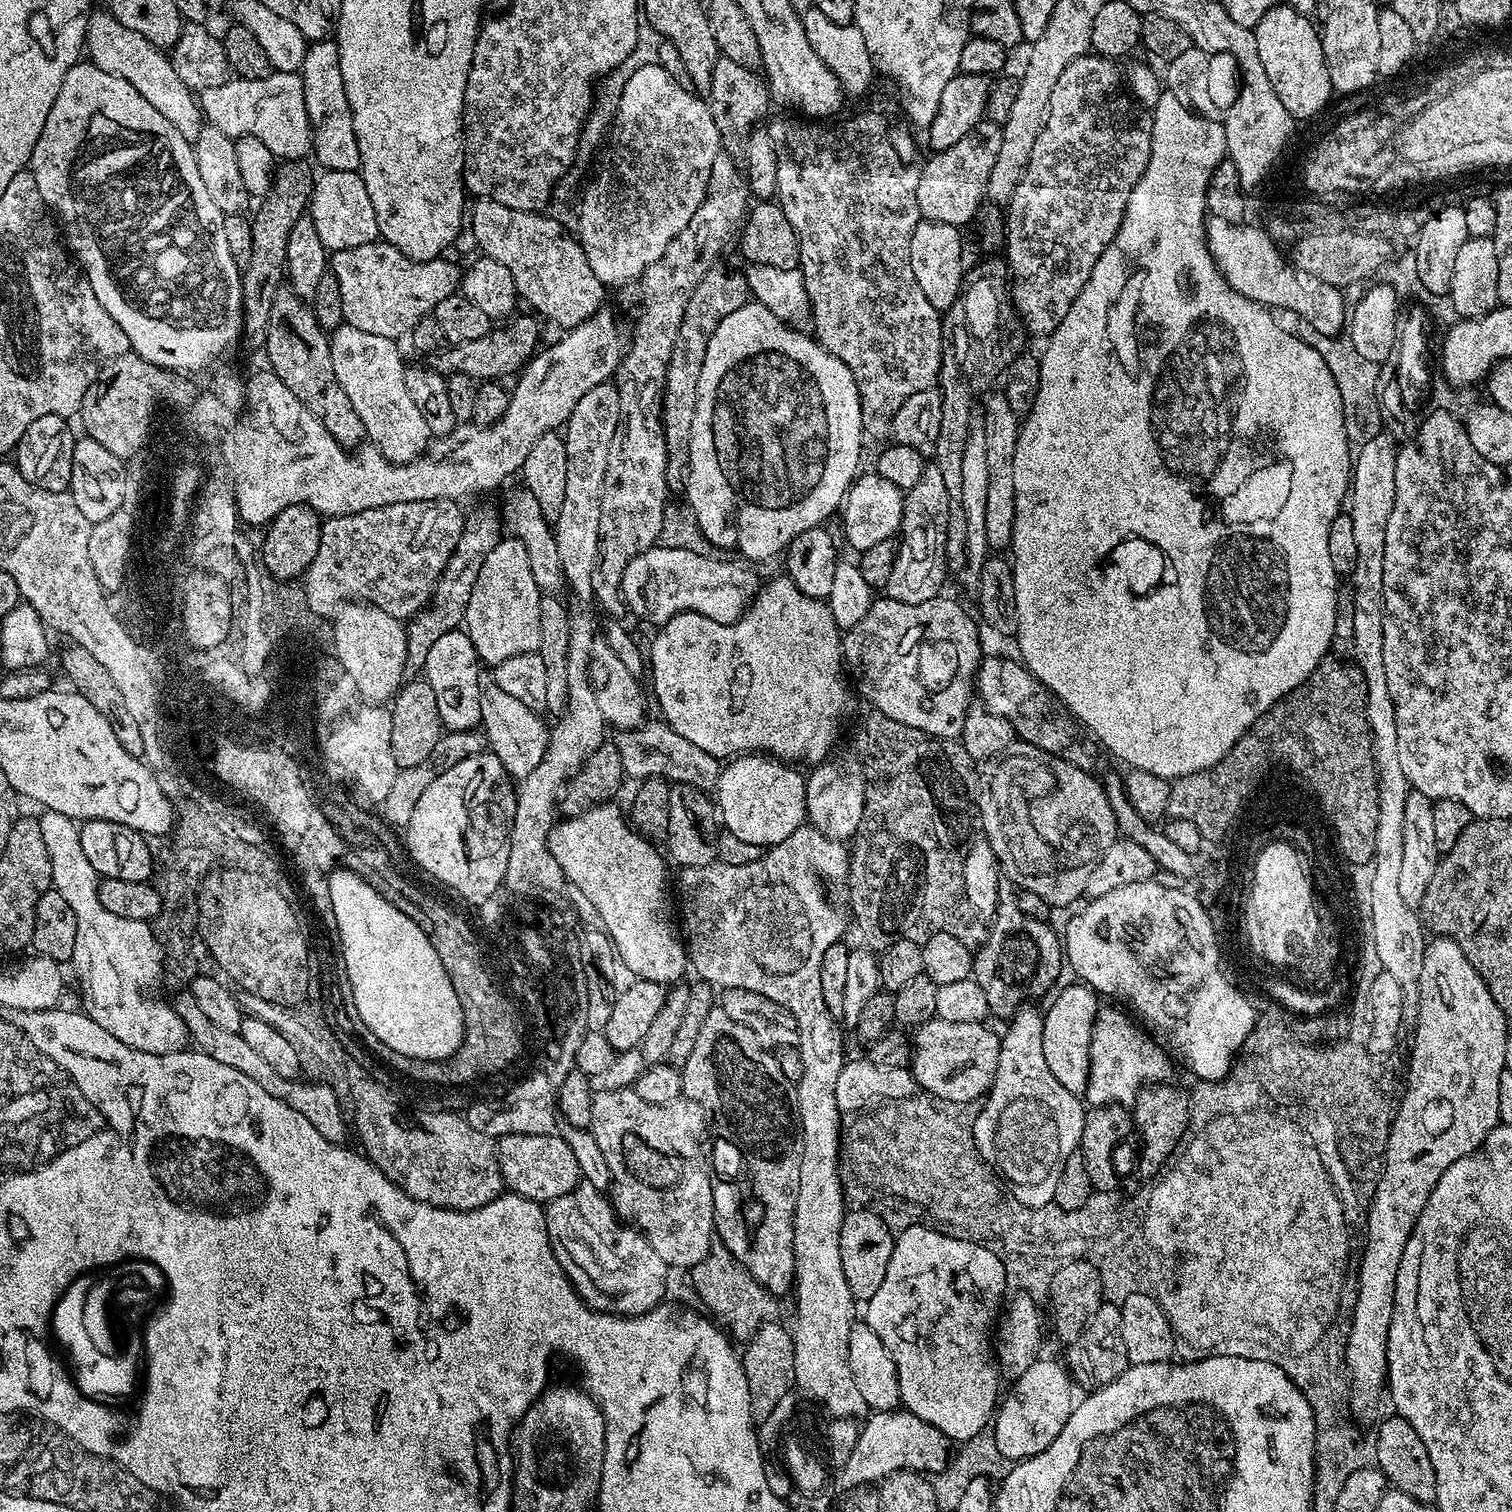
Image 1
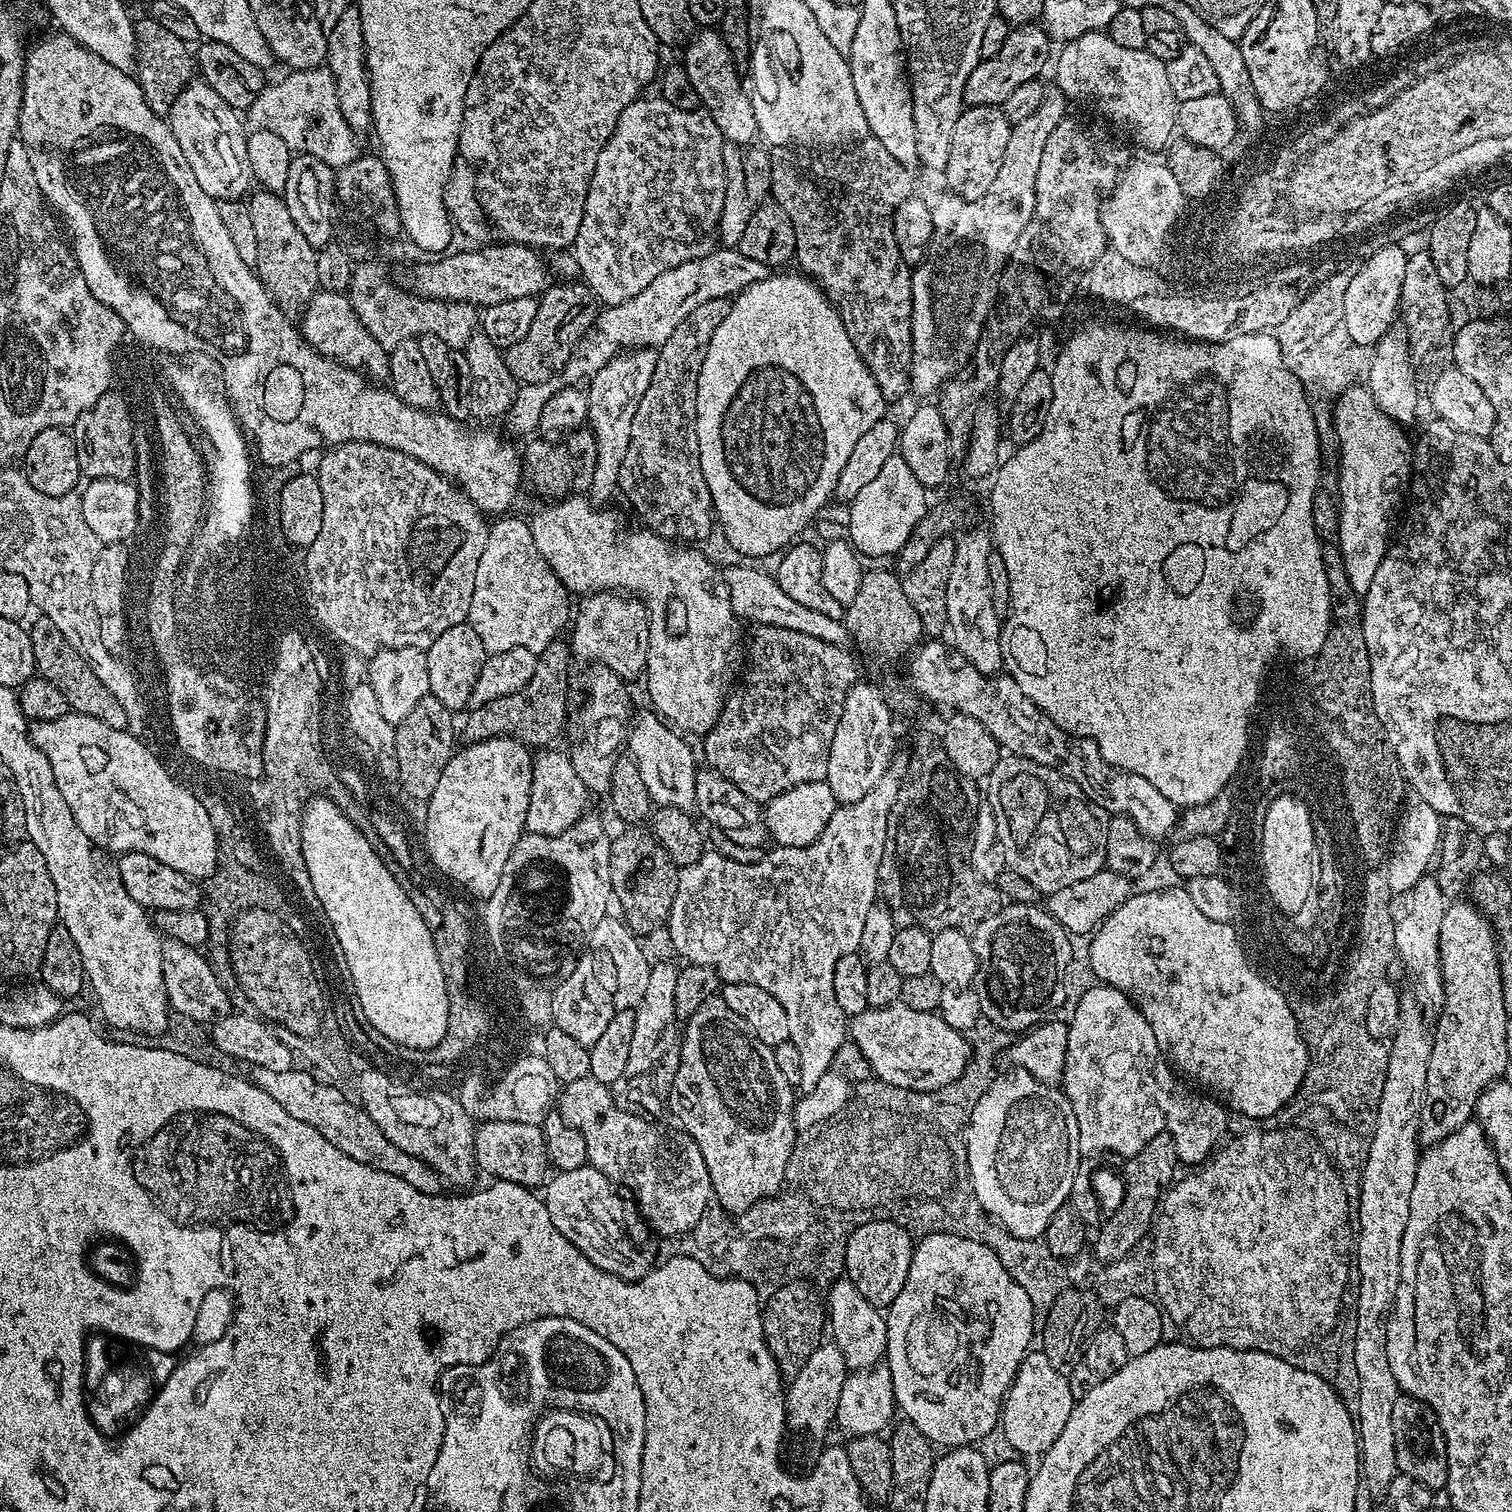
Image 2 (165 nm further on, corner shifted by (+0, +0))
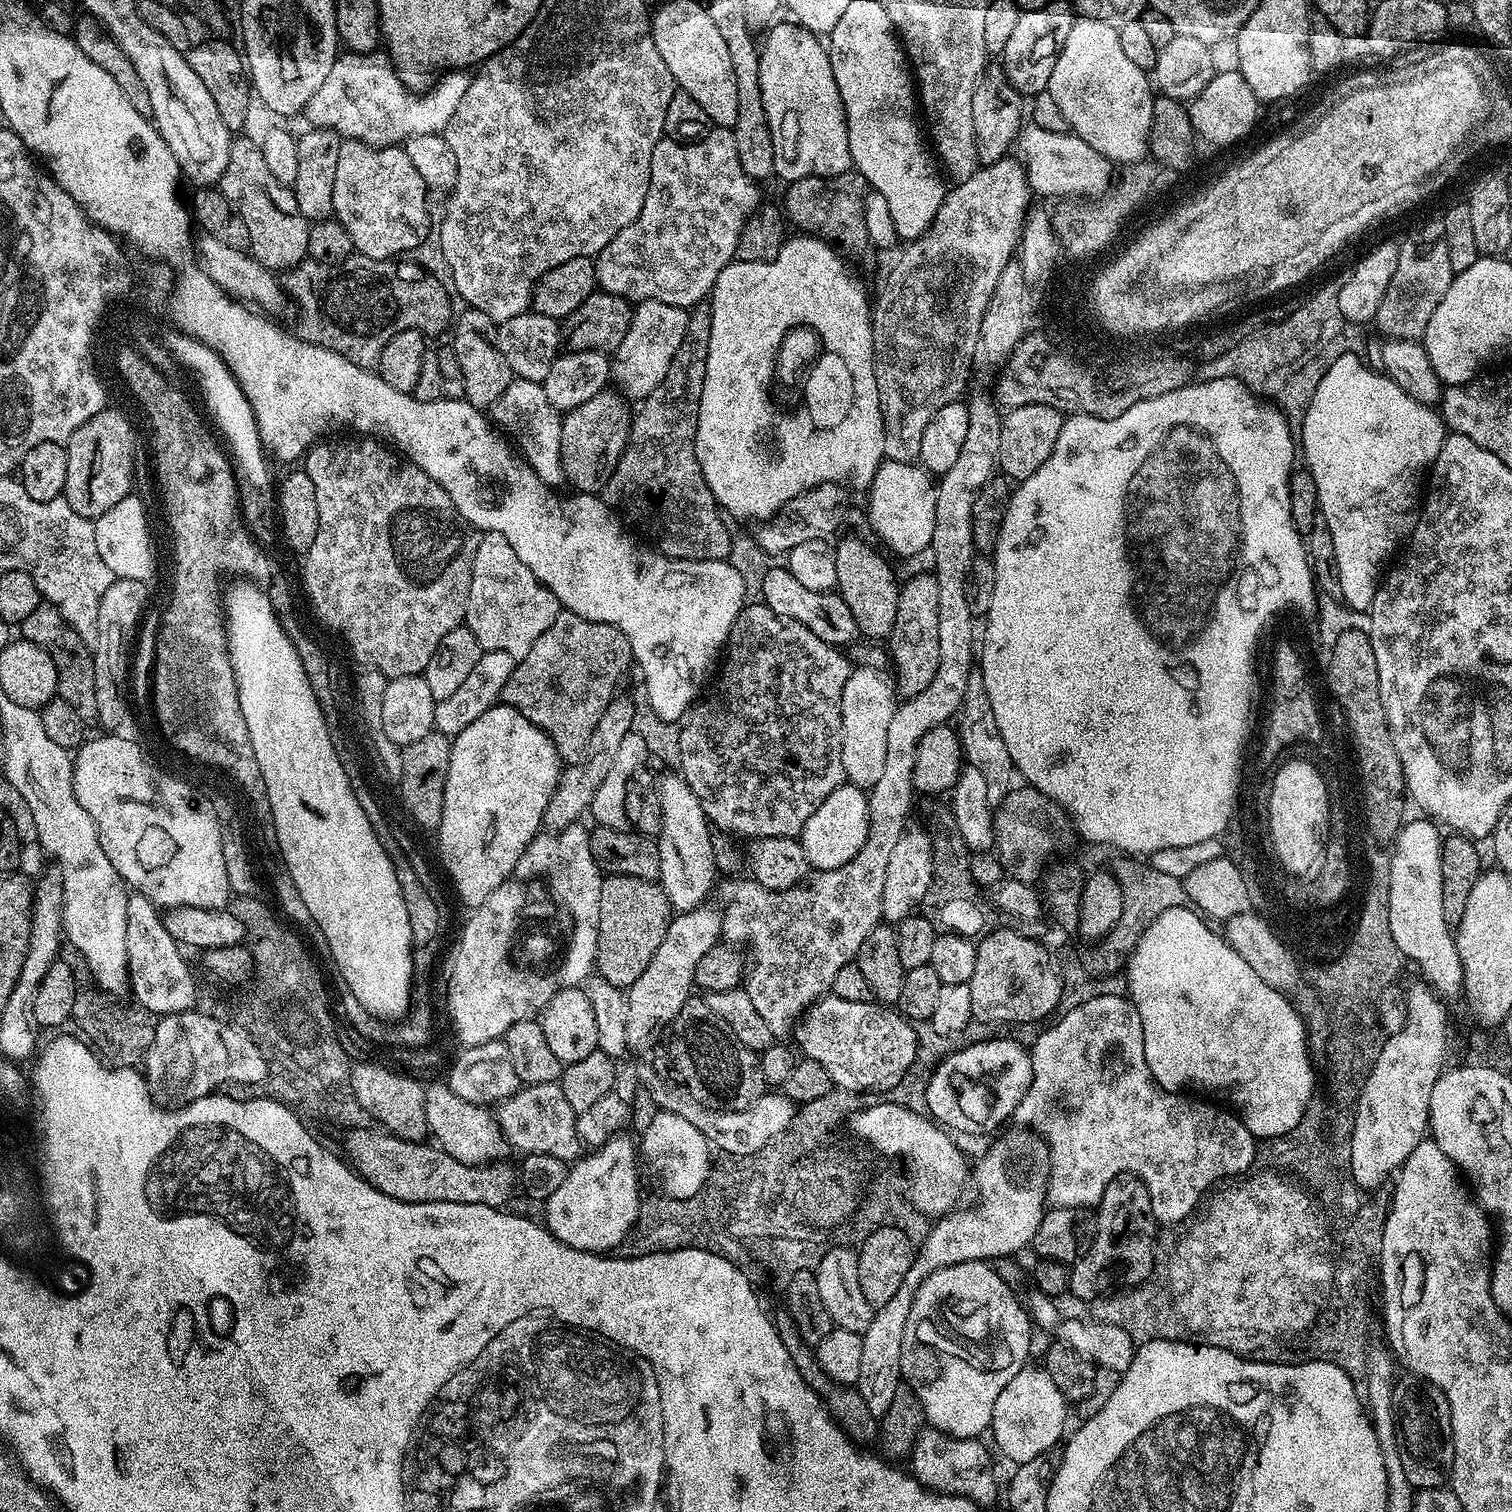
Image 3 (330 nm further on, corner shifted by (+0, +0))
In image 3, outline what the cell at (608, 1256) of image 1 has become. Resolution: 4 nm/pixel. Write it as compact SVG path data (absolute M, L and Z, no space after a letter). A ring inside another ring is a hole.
M617 1134L587 1154L568 1168L562 1186L543 1205L542 1216L548 1231L566 1246L608 1254L623 1245L638 1218L642 1199L640 1184L636 1181L638 1148L628 1134Z

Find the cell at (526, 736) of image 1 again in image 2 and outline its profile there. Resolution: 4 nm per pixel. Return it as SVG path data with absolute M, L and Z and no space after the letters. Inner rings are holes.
M546 750L535 755L532 765L530 805L527 807L525 831L529 834L561 837L584 816L590 793L574 770L567 753Z

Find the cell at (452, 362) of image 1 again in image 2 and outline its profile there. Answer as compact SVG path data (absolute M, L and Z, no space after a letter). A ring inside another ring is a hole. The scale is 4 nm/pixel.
M560 282L560 285L549 287L539 297L538 314L534 314L534 323L530 326L530 334L522 338L514 346L503 349L502 355L510 374L514 374L517 385L541 384L547 380L555 381L563 373L570 354L578 346L578 342L592 329L592 324L598 315L598 301L591 292L588 285L583 282Z

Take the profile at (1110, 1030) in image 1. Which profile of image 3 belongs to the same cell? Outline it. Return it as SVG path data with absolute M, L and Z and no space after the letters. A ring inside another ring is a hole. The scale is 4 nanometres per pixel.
M1127 995L1090 998L1059 1018L1061 1020L1057 1024L1050 1025L1045 1032L1043 1029L1030 1044L1032 1081L1014 1113L1015 1123L1039 1134L1046 1145L1046 1155L1050 1161L1046 1200L1051 1207L1091 1209L1100 1203L1112 1179L1124 1172L1131 1172L1146 1186L1150 1202L1156 1203L1156 1216L1160 1216L1160 1220L1180 1220L1180 1216L1192 1208L1196 1196L1200 1196L1200 1192L1204 1192L1204 1188L1208 1188L1216 1176L1236 1172L1236 1168L1244 1168L1244 1164L1252 1160L1252 1144L1257 1137L1246 1130L1239 1116L1200 1098L1196 1098L1196 1106L1192 1106L1192 1112L1188 1112L1188 1108L1182 1106L1189 1099L1187 1095L1172 1092L1172 1098L1168 1098L1168 1092L1160 1094L1162 1088L1150 1074L1150 1066L1146 1066L1142 1018L1138 1018L1138 1010ZM1164 1104L1170 1108L1170 1112L1166 1116L1160 1112L1158 1124L1164 1126L1160 1132L1164 1132L1166 1154L1154 1152L1154 1156L1148 1158L1148 1154L1128 1148L1130 1138L1126 1130L1136 1124L1132 1122L1132 1114L1138 1114L1138 1110L1162 1110Z

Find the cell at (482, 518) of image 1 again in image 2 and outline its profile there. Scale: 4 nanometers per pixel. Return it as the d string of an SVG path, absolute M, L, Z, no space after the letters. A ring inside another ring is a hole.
M585 426L575 432L567 433L563 438L540 440L529 439L528 445L522 448L522 476L534 491L540 496L549 496L549 501L567 500L573 494L584 494L591 489L596 461L596 443L593 440L592 429Z

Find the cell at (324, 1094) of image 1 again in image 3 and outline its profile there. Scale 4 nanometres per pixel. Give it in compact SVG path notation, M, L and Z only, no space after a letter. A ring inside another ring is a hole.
M356 1126L348 1132L350 1134L344 1140L343 1155L364 1182L382 1190L382 1194L390 1198L411 1204L462 1202L504 1208L517 1191L518 1172L508 1162L466 1165L431 1143L403 1140L392 1136L387 1130L364 1127L368 1126Z

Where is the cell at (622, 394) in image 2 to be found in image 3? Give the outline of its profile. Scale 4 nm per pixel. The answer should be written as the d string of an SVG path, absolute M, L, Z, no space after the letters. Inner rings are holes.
M642 300L633 307L630 330L626 330L626 338L622 338L611 357L611 379L629 401L643 402L666 378L670 362L674 362L674 354L678 346L682 346L687 325L688 312L678 306L657 300Z

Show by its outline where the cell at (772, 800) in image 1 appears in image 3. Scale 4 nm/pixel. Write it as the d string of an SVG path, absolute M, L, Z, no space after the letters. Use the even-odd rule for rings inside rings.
M842 783L830 798L806 818L806 826L799 834L800 845L806 854L809 865L816 872L829 872L838 866L846 866L868 837L868 798L865 789L850 783Z

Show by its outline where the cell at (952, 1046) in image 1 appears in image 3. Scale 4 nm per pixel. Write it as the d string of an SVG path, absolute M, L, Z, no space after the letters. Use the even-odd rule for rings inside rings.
M831 994L822 996L806 1009L795 1025L795 1032L795 1047L807 1059L818 1062L837 1089L887 1093L914 1068L917 1029L899 1011L876 1002L846 1002L846 998Z

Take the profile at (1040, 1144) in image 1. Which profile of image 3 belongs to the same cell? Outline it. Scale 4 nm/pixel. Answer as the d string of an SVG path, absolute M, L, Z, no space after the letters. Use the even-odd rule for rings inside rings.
M1016 1130L1009 1136L1004 1136L980 1161L974 1164L974 1188L980 1195L980 1205L968 1208L965 1212L953 1210L941 1220L933 1224L930 1234L915 1249L910 1270L906 1270L906 1278L902 1278L902 1286L892 1295L886 1306L875 1309L870 1326L862 1334L862 1362L858 1373L858 1382L854 1385L862 1394L862 1402L870 1410L870 1414L877 1418L890 1410L890 1402L894 1402L894 1394L902 1386L900 1375L900 1359L902 1358L902 1334L906 1330L906 1318L910 1318L910 1306L918 1294L918 1286L930 1274L942 1270L947 1264L961 1264L971 1260L991 1261L995 1258L1008 1258L1011 1252L1027 1249L1032 1243L1034 1234L1038 1230L1038 1222L1042 1222L1046 1211L1046 1185L1048 1183L1048 1169L1050 1161L1042 1147L1041 1141L1031 1131Z

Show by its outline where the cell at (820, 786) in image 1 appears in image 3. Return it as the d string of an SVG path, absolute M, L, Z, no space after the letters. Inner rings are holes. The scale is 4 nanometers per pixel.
M867 666L853 667L842 690L842 766L847 783L871 790L886 766L886 733L898 703L893 685L883 671Z

